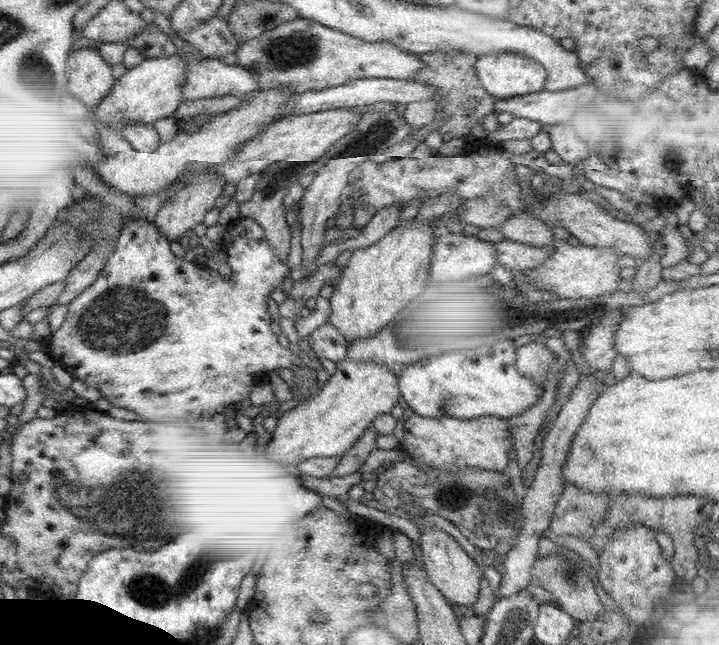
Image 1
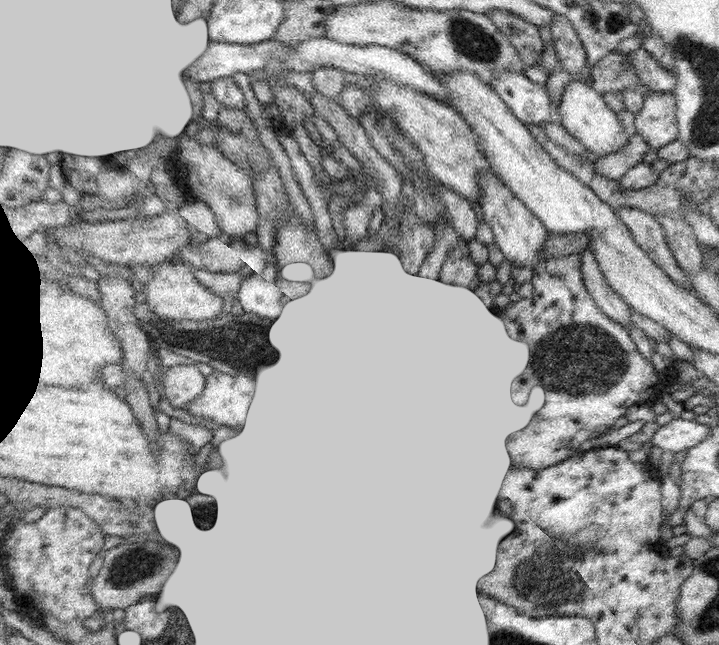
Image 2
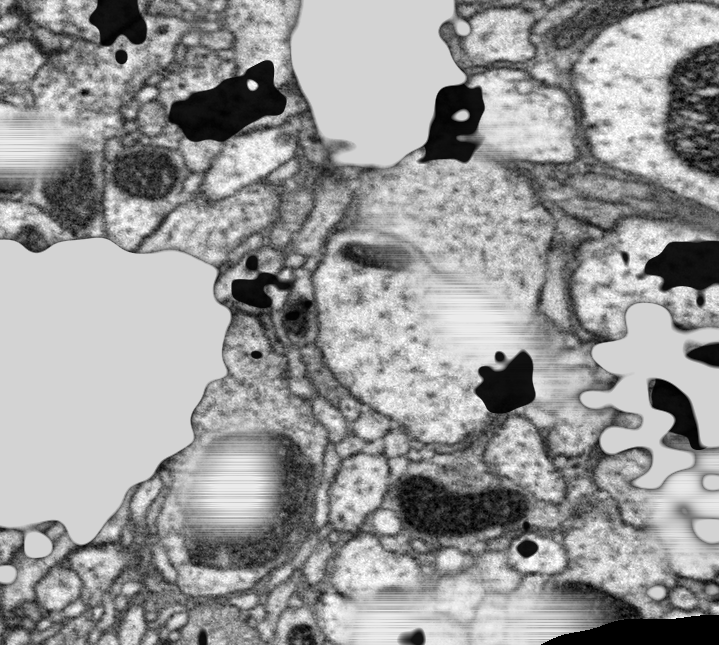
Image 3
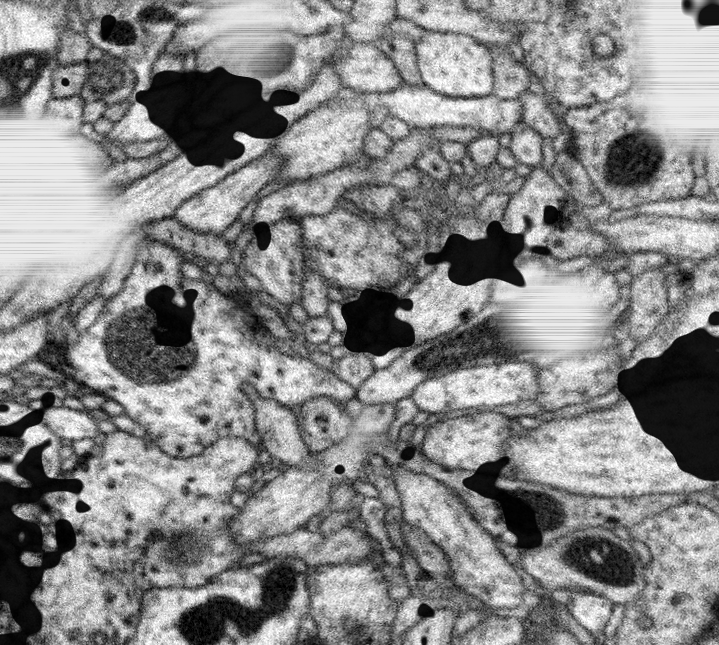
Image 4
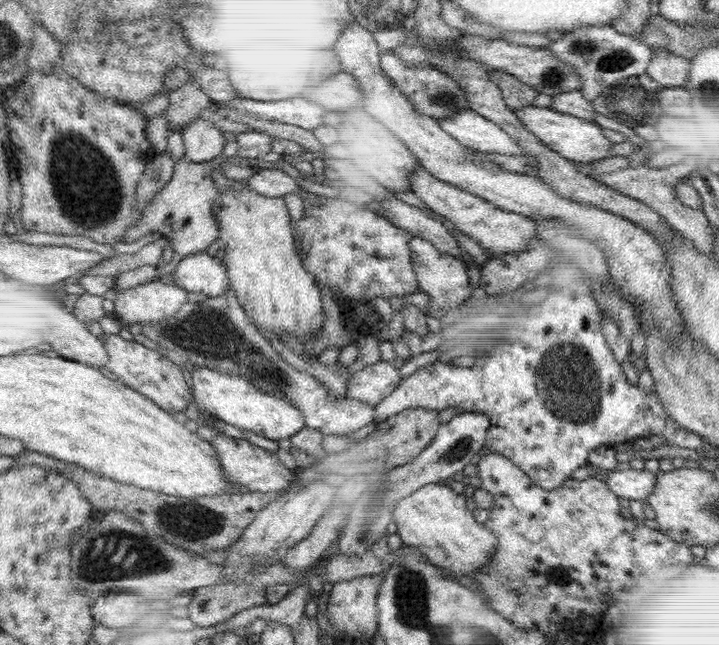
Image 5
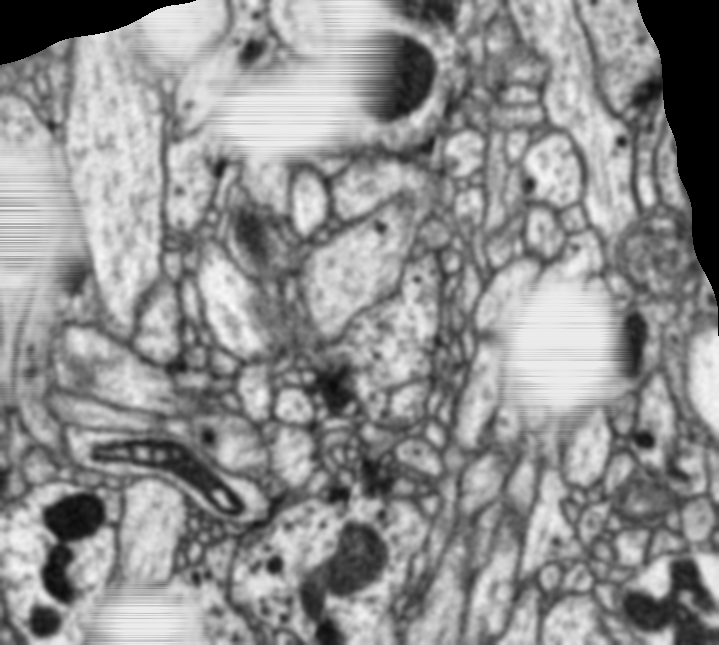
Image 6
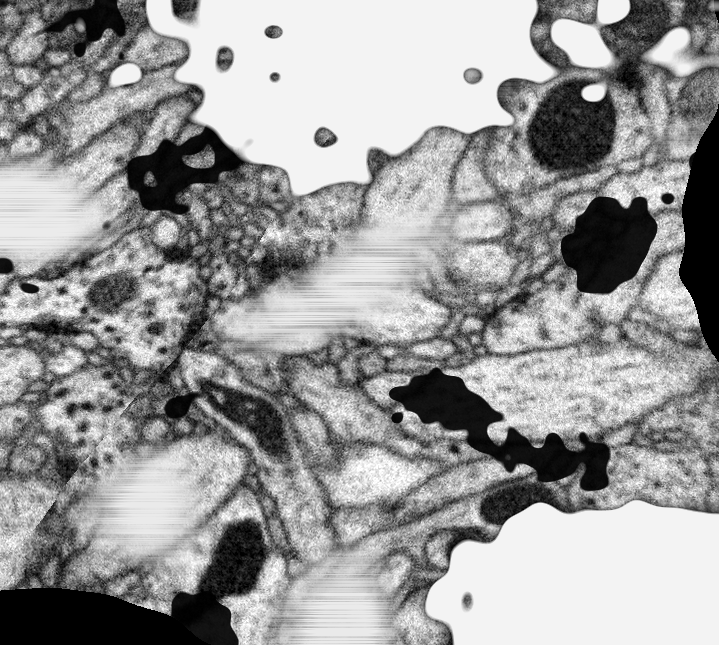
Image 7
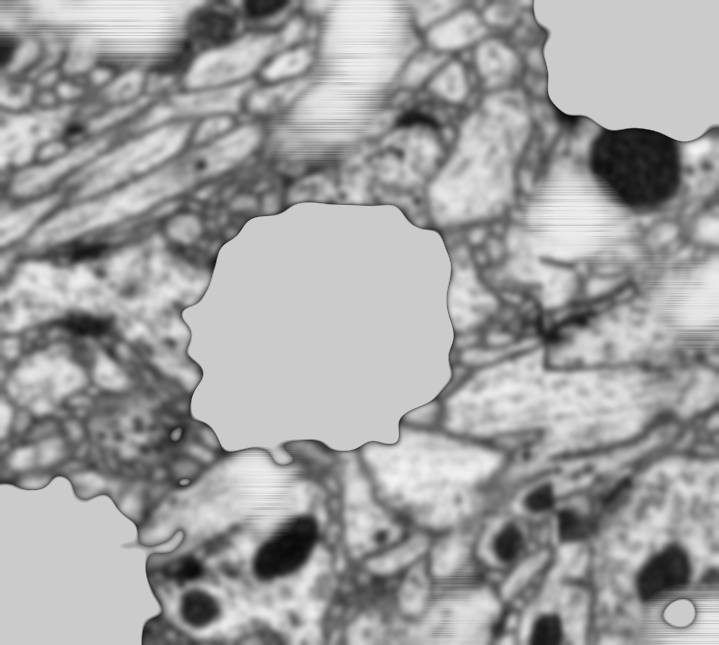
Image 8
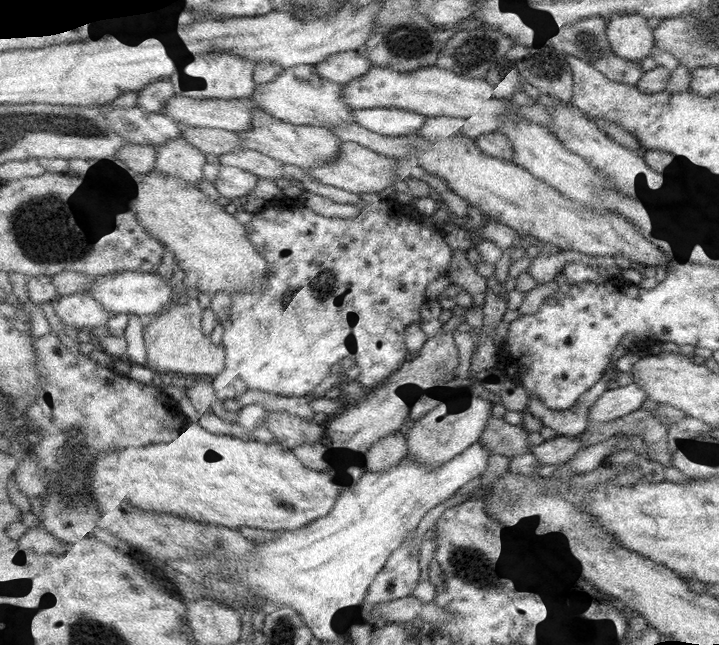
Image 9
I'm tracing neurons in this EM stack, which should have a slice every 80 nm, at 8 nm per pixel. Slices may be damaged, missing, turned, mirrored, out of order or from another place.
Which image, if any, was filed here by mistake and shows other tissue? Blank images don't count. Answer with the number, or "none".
3

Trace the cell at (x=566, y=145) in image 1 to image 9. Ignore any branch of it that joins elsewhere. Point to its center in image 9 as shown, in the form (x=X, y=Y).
(x=182, y=159)

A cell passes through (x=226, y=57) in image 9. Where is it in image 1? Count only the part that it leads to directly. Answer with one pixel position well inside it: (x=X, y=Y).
(x=507, y=75)

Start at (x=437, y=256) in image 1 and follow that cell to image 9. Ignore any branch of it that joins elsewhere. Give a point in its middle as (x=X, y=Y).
(x=134, y=292)

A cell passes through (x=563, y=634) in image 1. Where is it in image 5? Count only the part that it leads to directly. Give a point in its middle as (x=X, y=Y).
(x=116, y=611)

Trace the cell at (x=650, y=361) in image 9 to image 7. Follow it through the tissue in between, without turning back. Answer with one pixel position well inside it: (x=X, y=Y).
(x=6, y=370)

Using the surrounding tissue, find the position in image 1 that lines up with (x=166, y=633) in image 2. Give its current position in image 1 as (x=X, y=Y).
(x=533, y=632)

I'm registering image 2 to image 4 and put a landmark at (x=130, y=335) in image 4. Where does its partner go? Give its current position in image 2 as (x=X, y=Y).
(x=597, y=351)

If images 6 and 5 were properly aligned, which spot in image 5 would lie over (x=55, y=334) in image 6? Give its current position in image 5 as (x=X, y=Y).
(x=249, y=542)

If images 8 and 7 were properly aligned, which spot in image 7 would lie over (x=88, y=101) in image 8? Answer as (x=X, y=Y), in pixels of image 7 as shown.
(x=44, y=85)

